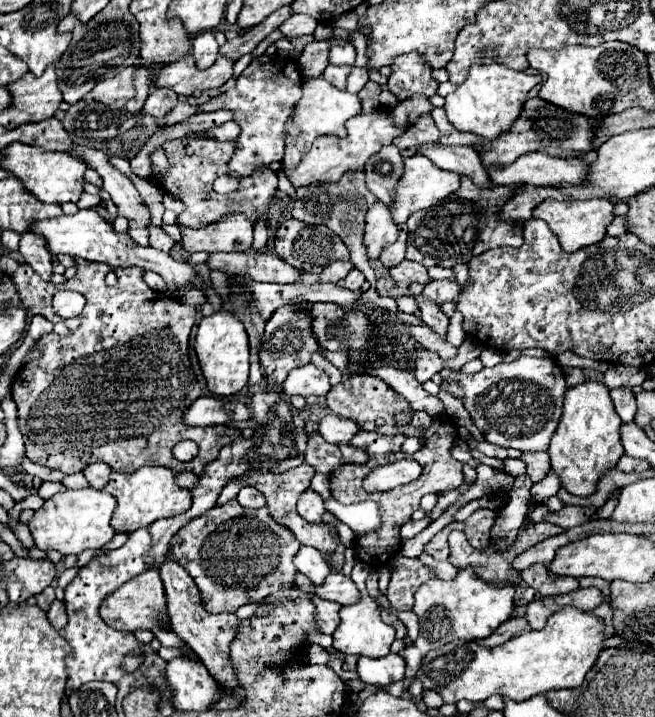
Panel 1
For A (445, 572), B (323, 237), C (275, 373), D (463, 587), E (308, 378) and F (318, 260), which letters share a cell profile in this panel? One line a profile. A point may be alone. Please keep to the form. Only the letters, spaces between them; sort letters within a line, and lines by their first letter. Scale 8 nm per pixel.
A
B F
C
D
E

